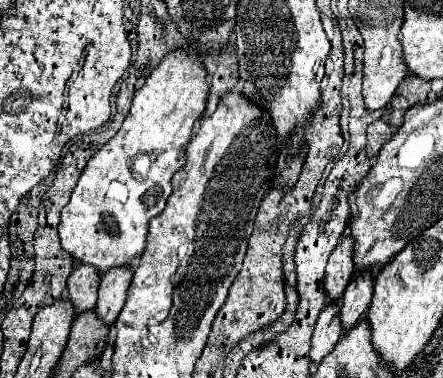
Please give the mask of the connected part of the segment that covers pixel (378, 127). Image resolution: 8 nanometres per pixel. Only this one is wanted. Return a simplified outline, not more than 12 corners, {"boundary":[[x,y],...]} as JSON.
{"boundary":[[388,121],[368,125],[368,157],[376,157],[380,147],[392,137]]}

